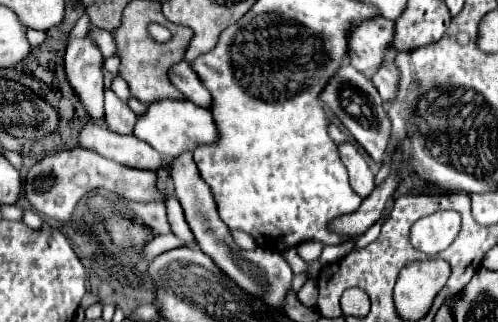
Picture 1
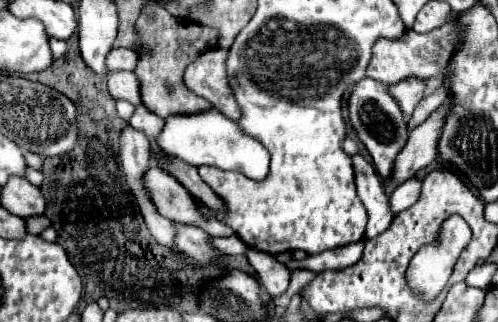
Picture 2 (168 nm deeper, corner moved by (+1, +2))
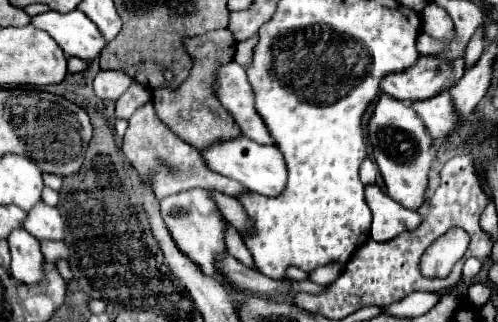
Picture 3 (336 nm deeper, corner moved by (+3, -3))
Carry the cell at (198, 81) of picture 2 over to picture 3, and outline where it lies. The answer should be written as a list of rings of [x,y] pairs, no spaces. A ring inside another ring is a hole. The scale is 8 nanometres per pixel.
[[[236,62],[222,66],[222,70],[216,76],[214,86],[216,86],[216,94],[220,102],[234,116],[244,136],[248,136],[250,140],[258,144],[268,144],[268,146],[276,144],[272,142],[272,134],[268,134],[264,120],[260,118],[260,114],[256,114],[252,86],[242,66],[238,66]]]

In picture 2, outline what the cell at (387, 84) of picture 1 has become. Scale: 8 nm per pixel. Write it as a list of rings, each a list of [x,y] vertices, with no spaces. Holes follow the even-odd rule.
[[[406,77],[406,81],[398,81],[398,85],[390,85],[388,91],[396,99],[396,103],[398,103],[404,119],[410,119],[416,103],[424,97],[426,83],[418,81],[416,77]]]

